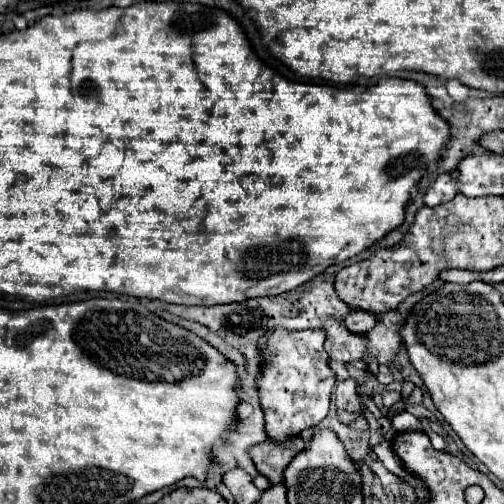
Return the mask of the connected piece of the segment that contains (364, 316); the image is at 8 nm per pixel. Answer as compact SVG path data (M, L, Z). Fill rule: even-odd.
M352 311L348 317L346 317L346 325L350 327L352 333L368 333L370 329L374 329L378 325L378 317L368 313L368 311Z

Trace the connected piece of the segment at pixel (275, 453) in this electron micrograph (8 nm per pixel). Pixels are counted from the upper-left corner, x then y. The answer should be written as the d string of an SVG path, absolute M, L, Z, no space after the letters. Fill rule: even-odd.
M294 437L284 443L268 441L258 443L250 449L250 457L256 463L256 469L270 481L270 483L282 483L284 467L304 449L304 441L300 437Z

